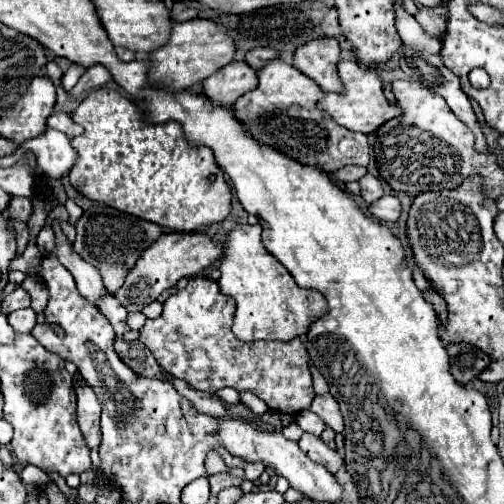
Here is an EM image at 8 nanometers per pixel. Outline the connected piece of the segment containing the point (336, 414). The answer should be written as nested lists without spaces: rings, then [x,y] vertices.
[[[331,393],[317,395],[311,403],[311,411],[317,413],[333,431],[337,431],[337,433],[343,431],[343,417],[339,411],[339,403],[333,399]]]

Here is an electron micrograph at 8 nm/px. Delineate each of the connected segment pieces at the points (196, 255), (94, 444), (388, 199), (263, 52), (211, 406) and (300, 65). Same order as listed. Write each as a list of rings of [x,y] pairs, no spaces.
[[[165,233],[163,239],[157,239],[151,247],[143,251],[143,255],[137,259],[135,267],[129,271],[125,283],[121,289],[117,289],[113,295],[119,299],[119,303],[131,313],[141,311],[145,305],[153,303],[165,289],[173,287],[181,277],[193,277],[207,269],[215,259],[221,257],[221,247],[217,247],[207,235],[201,233]]]
[[[79,372],[73,376],[75,393],[77,397],[77,421],[87,447],[99,449],[101,443],[101,429],[99,429],[99,413],[101,405],[97,403],[97,397],[93,395],[93,389],[81,379]]]
[[[383,195],[377,203],[369,205],[369,213],[381,221],[397,221],[401,213],[401,203],[395,195]]]
[[[257,47],[257,49],[251,49],[245,53],[245,63],[253,69],[261,69],[265,61],[277,57],[277,51],[269,49],[269,47]]]
[[[171,379],[171,383],[175,385],[175,389],[199,411],[199,413],[205,413],[205,415],[249,415],[249,419],[255,419],[255,415],[243,405],[229,405],[225,403],[223,399],[217,399],[217,395],[213,393],[205,393],[205,391],[197,391],[193,387],[189,387],[185,381],[181,379]]]
[[[317,37],[309,39],[293,53],[293,65],[317,81],[323,91],[343,91],[341,81],[337,79],[337,61],[339,61],[339,43],[335,37]]]

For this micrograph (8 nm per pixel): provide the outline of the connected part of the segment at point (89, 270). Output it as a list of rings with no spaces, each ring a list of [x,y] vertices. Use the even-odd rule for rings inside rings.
[[[55,239],[55,251],[57,251],[57,259],[61,265],[65,265],[69,269],[69,273],[73,275],[79,293],[91,303],[97,305],[99,299],[103,299],[103,295],[107,293],[101,275],[97,271],[97,267],[93,267],[91,263],[87,263],[85,259],[81,259],[73,247],[67,243],[67,239]]]

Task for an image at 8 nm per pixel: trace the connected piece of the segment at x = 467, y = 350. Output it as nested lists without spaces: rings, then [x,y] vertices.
[[[455,343],[447,347],[447,353],[451,357],[451,371],[455,379],[463,385],[467,385],[471,379],[475,379],[491,361],[489,355],[485,355],[481,349],[469,345],[469,343]]]

